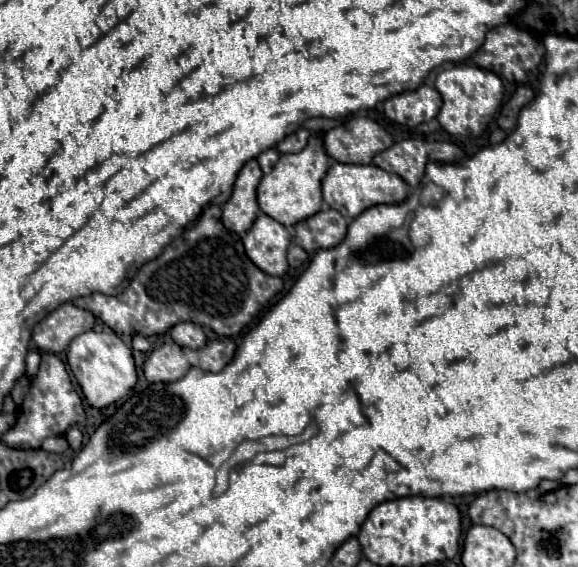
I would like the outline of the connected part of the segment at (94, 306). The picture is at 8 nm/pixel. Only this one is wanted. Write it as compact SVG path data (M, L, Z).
M209 206L197 224L175 238L159 258L141 266L129 294L135 304L119 304L119 296L99 292L77 298L73 304L93 312L117 334L157 336L175 322L189 320L209 326L219 336L237 336L277 294L277 278L267 276L247 258L241 238L223 226L221 208Z

